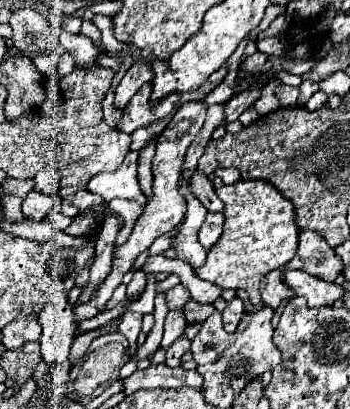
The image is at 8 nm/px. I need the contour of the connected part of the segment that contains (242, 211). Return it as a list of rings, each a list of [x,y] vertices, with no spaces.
[[[216,177],[213,184],[219,199],[225,203],[225,227],[219,241],[207,251],[207,261],[199,269],[197,277],[221,289],[245,289],[251,305],[259,305],[261,277],[283,267],[295,257],[299,237],[295,207],[265,179],[239,179],[233,185],[224,185]]]

